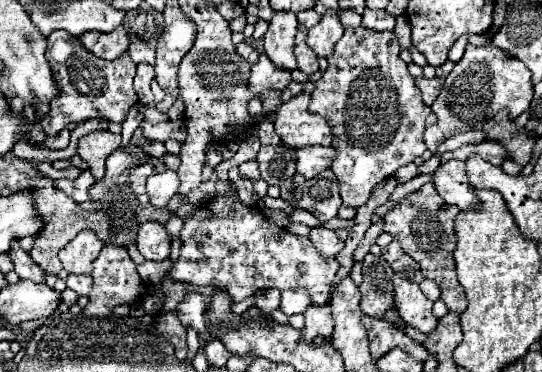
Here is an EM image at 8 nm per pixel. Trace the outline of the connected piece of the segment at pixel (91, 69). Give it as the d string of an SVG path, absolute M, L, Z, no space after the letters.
M54 30L48 36L46 58L54 70L52 74L60 88L58 98L50 102L48 116L44 116L42 120L42 128L48 136L58 136L68 124L72 122L78 124L90 118L122 124L130 108L138 102L138 96L132 88L136 64L130 60L128 52L124 52L120 58L112 62L100 60L92 52L88 52L76 36L70 36L68 32L62 30Z

